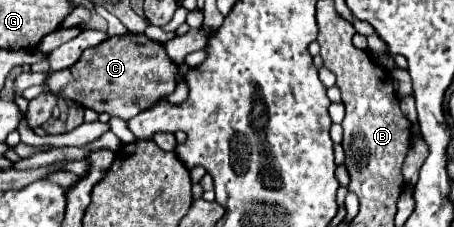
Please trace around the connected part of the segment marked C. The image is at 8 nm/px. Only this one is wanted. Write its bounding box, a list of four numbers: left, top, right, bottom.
[46,33,176,121]

